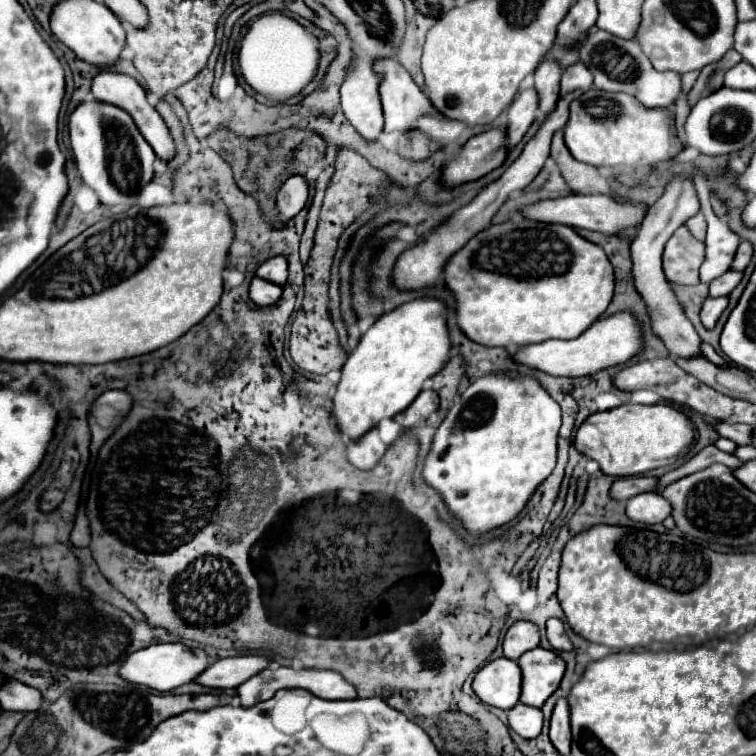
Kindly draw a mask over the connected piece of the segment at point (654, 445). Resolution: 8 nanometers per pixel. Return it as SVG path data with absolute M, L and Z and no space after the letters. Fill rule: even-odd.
M622 404L622 406L606 410L606 412L596 412L582 422L582 426L578 428L576 438L574 438L574 446L580 454L584 454L590 460L596 460L604 474L616 476L616 478L636 476L636 474L644 474L654 468L672 466L678 458L688 454L692 444L694 444L694 424L690 422L688 416L684 416L680 410L676 410L668 404L652 404L652 406Z

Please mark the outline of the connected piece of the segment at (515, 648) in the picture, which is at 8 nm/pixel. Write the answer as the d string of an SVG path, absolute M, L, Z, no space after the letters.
M518 620L514 622L504 636L504 656L510 660L518 660L524 652L536 648L540 644L540 632L534 622Z

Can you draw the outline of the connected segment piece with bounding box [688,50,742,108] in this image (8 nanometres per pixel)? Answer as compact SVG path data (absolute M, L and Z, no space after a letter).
M728 50L722 60L704 66L704 68L700 70L700 76L698 76L696 84L694 84L692 90L688 92L688 104L690 104L690 108L692 108L700 98L704 98L704 96L708 96L708 94L720 90L722 84L724 84L724 74L726 74L732 66L736 66L740 60L742 60L742 58L740 58L740 54L738 54L736 50Z

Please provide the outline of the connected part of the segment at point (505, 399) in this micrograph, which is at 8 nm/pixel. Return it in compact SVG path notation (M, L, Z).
M500 374L478 378L450 408L448 416L434 434L432 448L424 458L422 480L440 492L446 508L462 522L470 534L486 534L514 520L536 488L556 466L556 438L560 430L560 406L530 376L510 380Z

